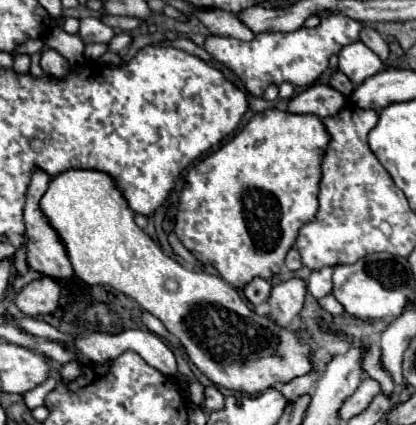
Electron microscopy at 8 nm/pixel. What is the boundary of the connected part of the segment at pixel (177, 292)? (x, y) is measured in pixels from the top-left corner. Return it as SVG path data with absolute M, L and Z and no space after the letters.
M66 170L50 182L46 194L40 200L40 208L62 238L74 266L74 274L86 284L106 284L124 292L144 310L160 318L168 332L172 332L182 342L196 368L216 386L246 394L260 394L276 382L288 382L312 370L310 346L302 344L296 332L284 330L270 318L262 318L252 312L242 302L238 290L226 284L220 276L186 270L176 260L168 258L160 246L156 246L152 238L136 226L134 212L128 208L122 192L114 186L114 180L108 174L98 170Z

